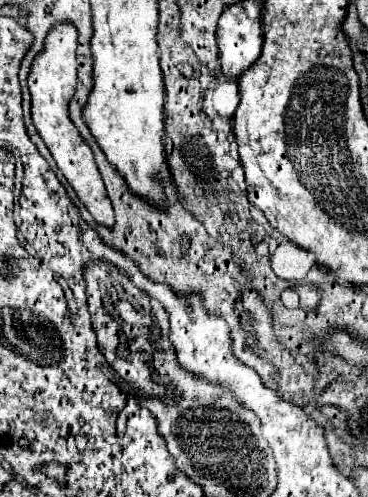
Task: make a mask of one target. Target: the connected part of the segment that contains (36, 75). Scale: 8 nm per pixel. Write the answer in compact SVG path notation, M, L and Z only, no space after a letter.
M67 20L53 24L49 34L45 36L41 54L35 56L27 76L27 84L31 92L31 116L39 136L53 154L57 168L73 186L77 198L85 204L93 220L101 226L113 226L113 218L115 218L113 206L109 202L109 196L105 194L105 186L97 170L97 164L93 160L91 148L85 144L85 140L79 136L77 128L69 120L69 100L77 86L75 50L77 50L77 28Z

